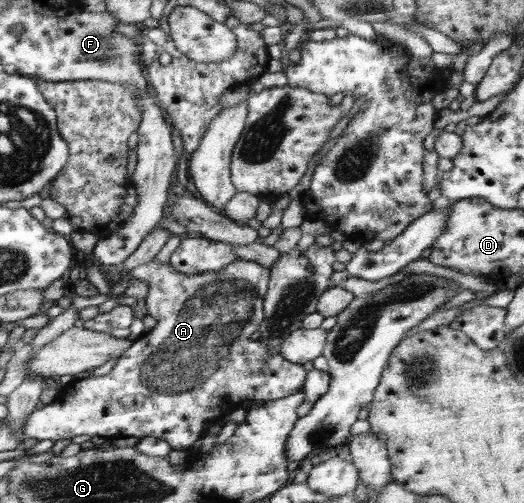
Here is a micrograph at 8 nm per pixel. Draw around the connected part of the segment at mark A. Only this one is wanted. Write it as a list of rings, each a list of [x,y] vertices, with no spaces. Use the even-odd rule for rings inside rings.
[[[240,259],[217,270],[212,275],[208,275],[204,272],[186,276],[182,272],[176,272],[176,269],[172,268],[169,262],[159,263],[157,260],[152,260],[146,264],[137,266],[133,272],[130,272],[130,278],[140,278],[148,282],[150,287],[148,296],[144,298],[144,300],[148,309],[148,314],[157,320],[157,324],[150,332],[134,340],[133,346],[117,360],[117,363],[113,366],[110,373],[98,377],[87,377],[74,380],[65,387],[63,393],[57,396],[54,401],[45,405],[43,408],[34,409],[25,418],[25,423],[21,426],[21,428],[23,428],[21,430],[21,432],[23,432],[21,434],[21,440],[36,438],[38,441],[48,439],[57,441],[64,440],[64,438],[73,438],[74,436],[99,436],[107,439],[129,436],[134,436],[134,438],[139,439],[152,437],[165,440],[174,450],[184,451],[191,449],[196,440],[205,433],[204,424],[217,422],[220,418],[224,417],[226,412],[230,413],[230,410],[240,408],[240,404],[244,401],[263,400],[267,402],[271,400],[280,400],[296,394],[297,392],[302,392],[303,384],[306,382],[307,378],[307,372],[302,366],[303,364],[294,364],[280,354],[269,354],[265,344],[261,344],[259,339],[250,339],[250,335],[258,330],[259,324],[266,318],[266,314],[263,312],[263,302],[267,293],[269,276],[269,268],[266,268],[264,265]]]

